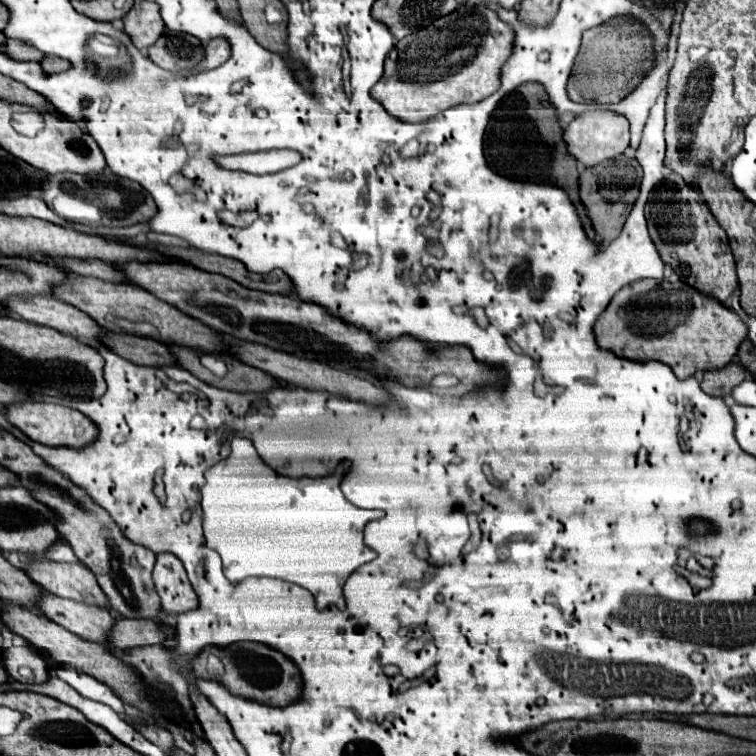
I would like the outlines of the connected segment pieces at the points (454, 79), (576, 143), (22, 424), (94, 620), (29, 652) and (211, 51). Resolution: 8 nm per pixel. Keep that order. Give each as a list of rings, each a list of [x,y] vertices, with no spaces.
[[[464,5],[450,15],[436,19],[432,25],[400,39],[386,59],[382,79],[372,87],[372,97],[380,101],[390,115],[408,123],[426,121],[458,103],[476,103],[500,87],[500,71],[504,61],[512,55],[514,37],[510,25],[498,19],[496,11],[482,9],[482,13],[468,13],[468,7]]]
[[[588,109],[564,129],[564,139],[568,143],[568,151],[578,159],[578,163],[592,167],[592,165],[598,165],[606,159],[612,159],[624,153],[624,149],[630,143],[630,125],[628,125],[628,119],[616,111]]]
[[[16,403],[6,407],[8,419],[12,425],[16,425],[20,431],[24,431],[32,441],[50,445],[50,447],[72,447],[72,449],[82,449],[84,445],[96,441],[96,425],[84,413],[64,407],[64,405],[52,405],[52,403]]]
[[[44,593],[38,605],[50,621],[92,643],[104,643],[104,637],[108,637],[108,629],[112,629],[112,625],[116,623],[108,609],[62,599],[52,593]]]
[[[30,645],[4,649],[4,667],[14,681],[44,683],[48,681],[48,665]]]
[[[216,37],[216,39],[208,41],[208,45],[206,45],[206,57],[202,61],[202,67],[196,67],[194,71],[206,71],[206,69],[220,67],[224,61],[228,61],[228,55],[232,55],[228,41]]]

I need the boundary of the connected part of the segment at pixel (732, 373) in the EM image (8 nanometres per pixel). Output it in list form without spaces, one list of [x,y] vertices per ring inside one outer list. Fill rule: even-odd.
[[[732,361],[722,369],[712,369],[712,371],[704,371],[702,375],[702,389],[708,395],[716,395],[716,397],[726,397],[738,383],[742,383],[746,379],[746,369],[738,363]]]

